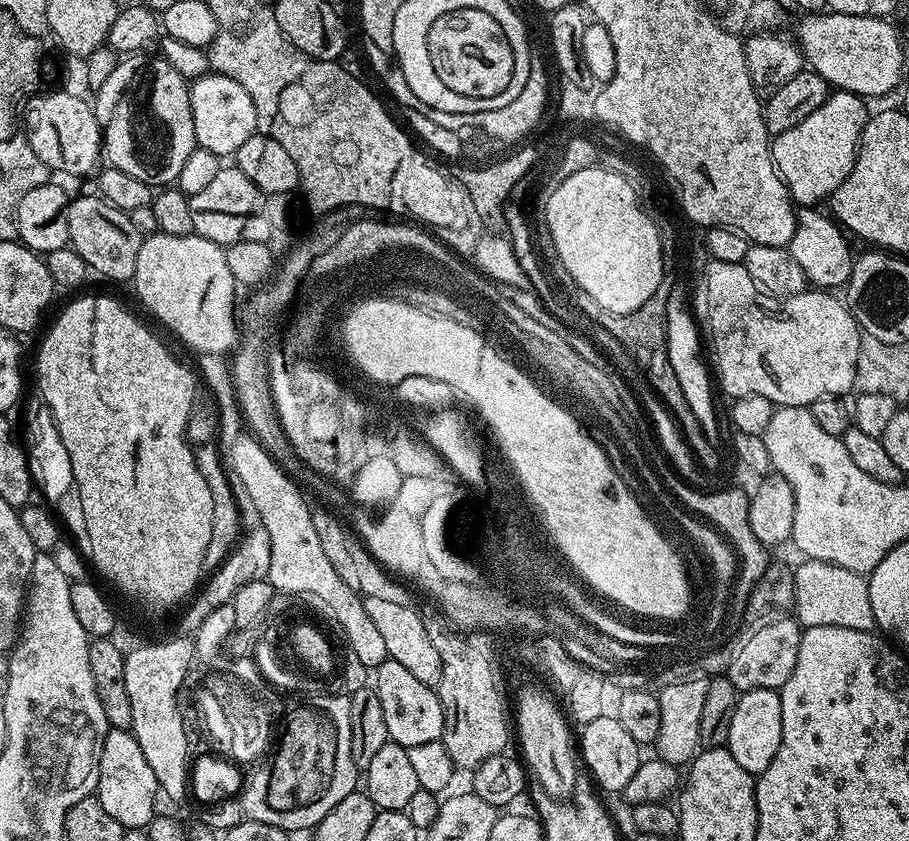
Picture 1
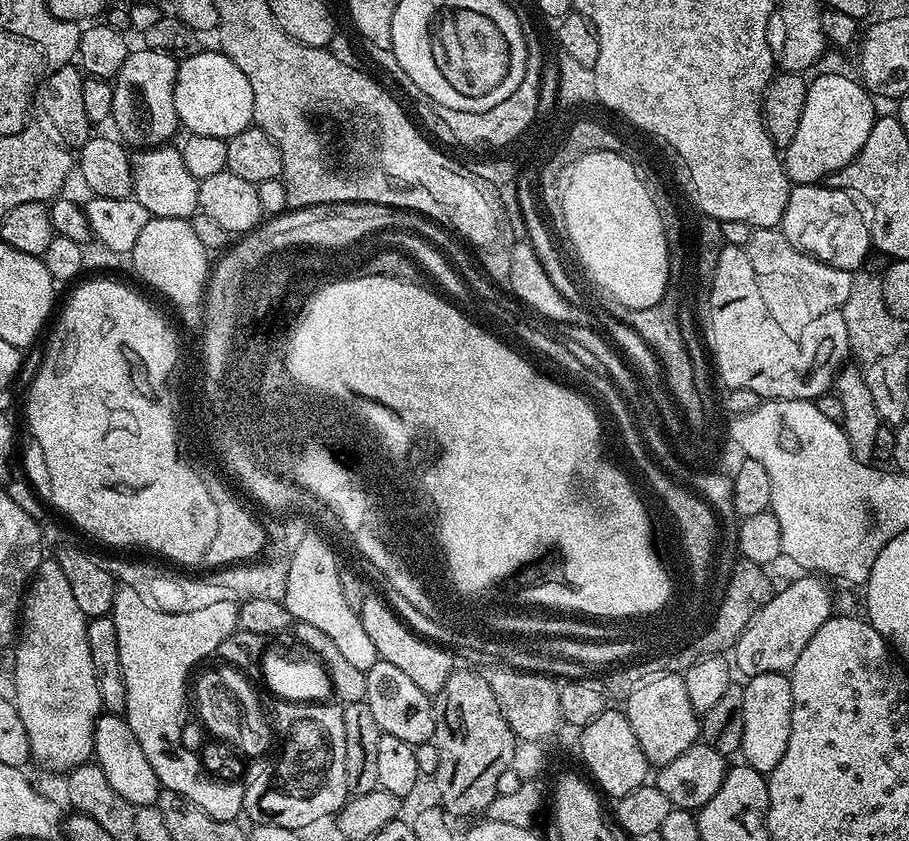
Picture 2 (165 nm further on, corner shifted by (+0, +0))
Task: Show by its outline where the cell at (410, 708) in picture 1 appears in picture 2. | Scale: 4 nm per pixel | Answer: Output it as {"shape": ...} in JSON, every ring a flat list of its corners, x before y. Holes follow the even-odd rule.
{"shape":[[377,658,374,666,365,672,366,694,370,710,374,713,374,722,378,722,381,733,394,738,402,738,402,742,411,744,427,744,436,735,436,709,433,697,427,696,402,670,390,666,390,662]]}

